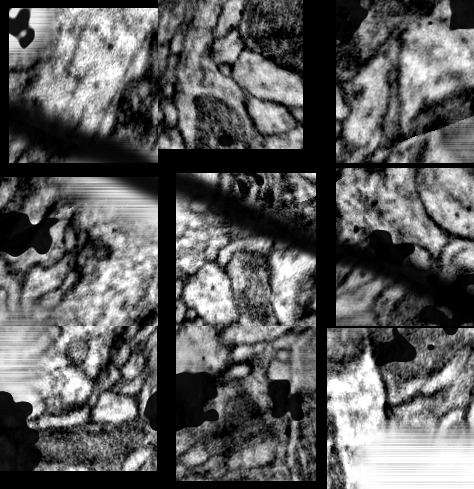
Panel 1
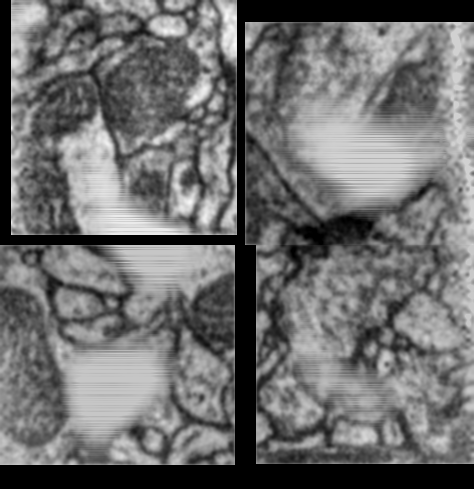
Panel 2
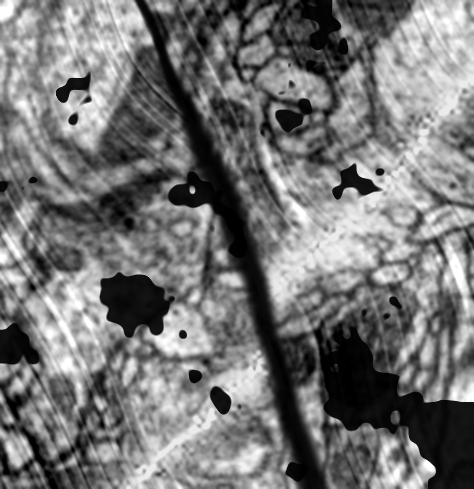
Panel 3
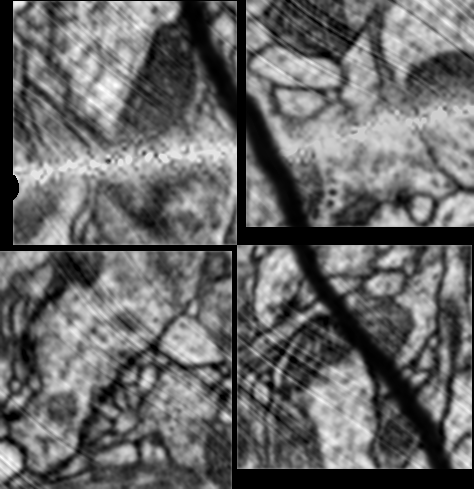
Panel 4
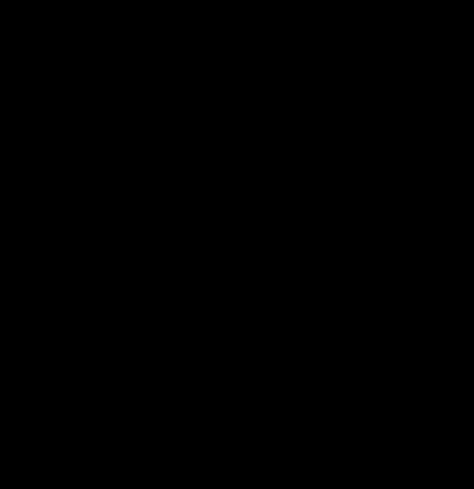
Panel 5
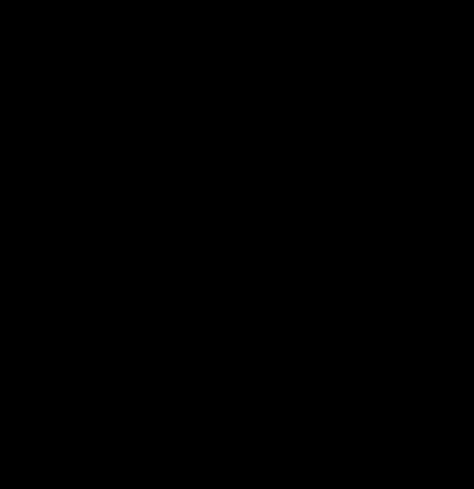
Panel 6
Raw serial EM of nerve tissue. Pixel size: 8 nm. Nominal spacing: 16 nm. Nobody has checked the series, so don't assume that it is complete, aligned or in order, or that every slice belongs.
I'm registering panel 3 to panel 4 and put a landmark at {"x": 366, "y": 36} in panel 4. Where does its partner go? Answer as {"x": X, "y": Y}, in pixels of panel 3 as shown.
{"x": 359, "y": 65}

